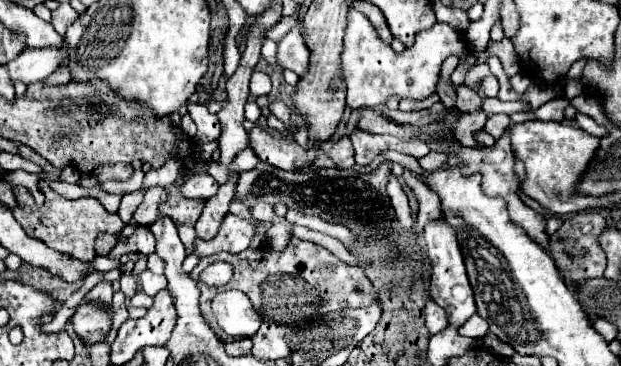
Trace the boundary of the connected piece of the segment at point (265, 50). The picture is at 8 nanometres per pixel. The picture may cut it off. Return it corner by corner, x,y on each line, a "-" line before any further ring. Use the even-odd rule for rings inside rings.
266,39
266,41
264,41
264,45
262,45
262,55
264,55
264,59
270,63
270,67
272,67
272,69
276,69
276,71
284,71
284,69
282,69
282,67
278,67
278,63
276,63
278,45
276,45
272,39

